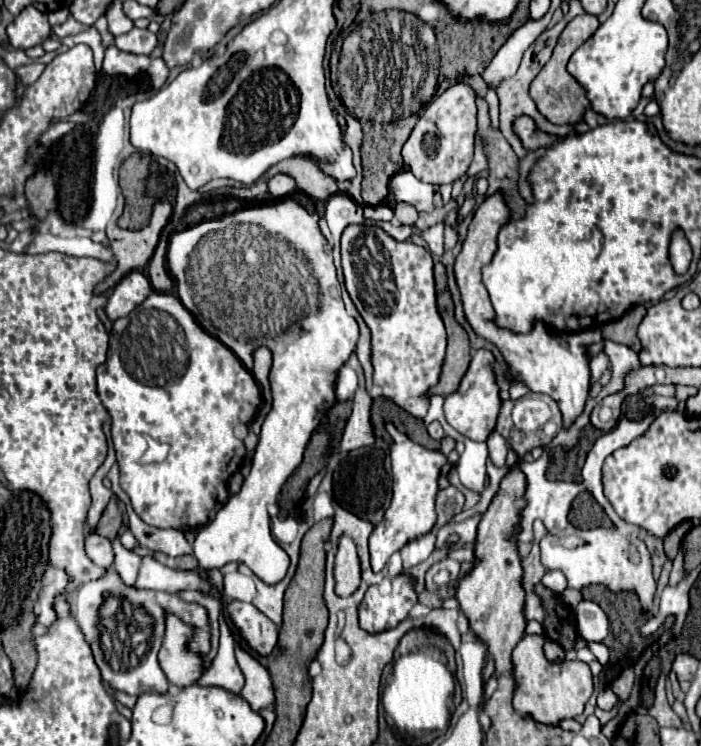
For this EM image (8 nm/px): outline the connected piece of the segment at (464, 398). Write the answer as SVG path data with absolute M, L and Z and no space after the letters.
M476 350L468 372L464 374L458 392L446 396L444 400L444 414L448 424L458 430L462 436L476 440L476 442L484 442L488 438L488 434L494 430L498 412L500 412L500 386L496 384L496 376L494 376L494 354L490 350Z

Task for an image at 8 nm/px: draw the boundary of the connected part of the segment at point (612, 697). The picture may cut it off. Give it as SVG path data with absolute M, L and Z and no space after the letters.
M606 688L606 690L602 690L600 694L598 694L598 708L602 708L602 710L612 710L612 706L616 704L616 694L610 690L610 688Z

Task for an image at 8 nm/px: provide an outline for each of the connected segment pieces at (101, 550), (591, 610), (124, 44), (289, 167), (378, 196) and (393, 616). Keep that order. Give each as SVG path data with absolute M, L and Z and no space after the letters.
M90 532L88 538L86 538L86 554L94 564L98 564L106 570L110 570L114 566L112 542L104 536L98 536L96 532Z
M582 600L576 608L576 626L584 640L588 642L602 642L608 634L608 618L596 602Z
M132 28L128 34L122 34L115 38L115 45L124 52L130 54L150 54L156 48L158 40L150 30Z
M290 156L268 168L262 180L270 180L278 172L290 174L296 180L298 188L316 200L328 200L332 194L338 192L336 182L322 172L318 160L314 160L312 156Z
M402 118L394 124L362 124L364 130L364 144L362 144L362 166L364 166L364 180L362 180L362 198L364 204L378 204L388 194L390 178L404 168L400 148L406 142L414 128L414 118Z
M396 576L392 580L392 592L380 594L376 586L370 586L362 606L358 608L360 626L368 632L382 632L402 622L412 606L418 602L414 592L414 580L410 576Z

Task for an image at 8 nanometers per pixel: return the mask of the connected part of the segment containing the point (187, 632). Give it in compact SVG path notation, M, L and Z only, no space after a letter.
M166 614L166 630L162 638L162 648L158 652L160 668L164 670L166 678L176 684L178 688L186 688L198 682L198 676L204 674L204 656L198 656L198 652L190 652L190 640L194 638L194 626L186 624L174 614Z

